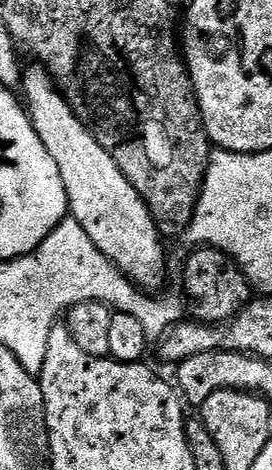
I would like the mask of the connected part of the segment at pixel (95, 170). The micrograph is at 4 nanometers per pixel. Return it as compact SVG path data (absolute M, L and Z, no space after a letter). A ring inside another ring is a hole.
M32 65L32 68L25 70L22 75L22 95L26 104L28 118L31 119L42 145L46 145L46 153L54 157L54 162L58 164L58 173L62 173L62 185L66 185L66 197L68 198L68 209L71 218L78 220L82 229L86 229L86 237L98 245L98 249L104 256L117 267L127 279L132 280L137 287L149 292L156 293L165 286L164 283L164 247L160 230L156 228L156 223L152 220L152 214L142 201L142 197L126 181L122 169L110 157L102 145L90 133L90 129L77 117L74 109L65 101L63 95L56 90L52 76L44 67Z

